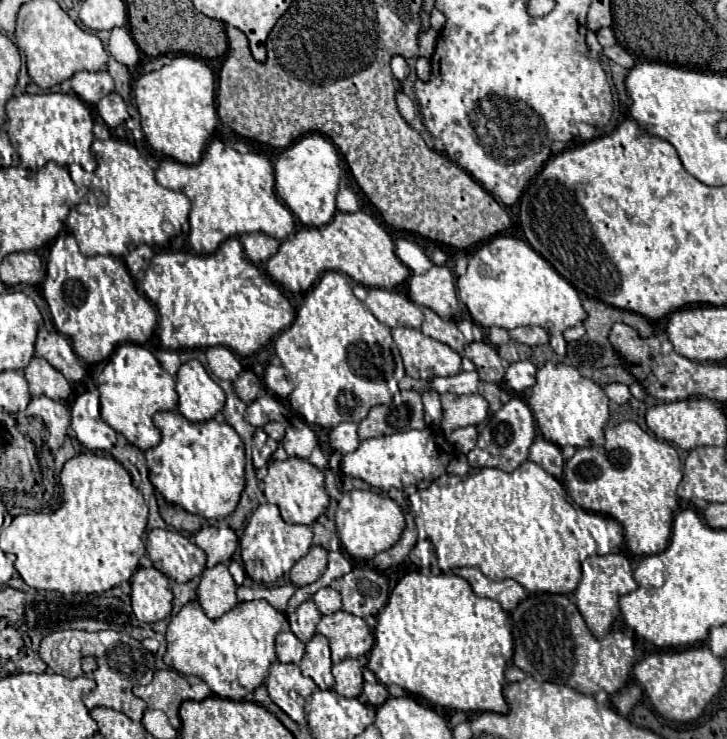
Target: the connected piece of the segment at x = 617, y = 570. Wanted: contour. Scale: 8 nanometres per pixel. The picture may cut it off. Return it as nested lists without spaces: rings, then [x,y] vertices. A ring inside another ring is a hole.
[[[607,554],[607,556],[591,556],[583,562],[583,578],[575,590],[575,604],[581,616],[587,622],[587,628],[593,632],[597,640],[601,640],[611,628],[613,620],[619,614],[619,598],[637,590],[637,582],[633,580],[633,570],[629,560],[623,554]]]

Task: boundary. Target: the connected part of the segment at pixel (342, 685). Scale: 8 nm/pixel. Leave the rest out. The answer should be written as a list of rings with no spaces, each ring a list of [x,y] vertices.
[[[347,658],[339,664],[333,666],[333,676],[335,676],[335,686],[333,690],[341,696],[353,696],[357,698],[363,688],[363,676],[361,676],[361,666],[355,658]]]

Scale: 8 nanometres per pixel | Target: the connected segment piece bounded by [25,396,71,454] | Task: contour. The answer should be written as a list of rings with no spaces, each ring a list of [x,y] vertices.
[[[39,396],[29,402],[25,412],[27,412],[27,416],[39,416],[45,422],[47,432],[49,432],[47,446],[55,454],[67,436],[67,428],[69,428],[69,420],[71,420],[69,406],[63,402],[55,402],[47,396]]]

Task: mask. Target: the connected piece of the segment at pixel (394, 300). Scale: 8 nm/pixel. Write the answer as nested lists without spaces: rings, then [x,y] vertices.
[[[369,288],[369,296],[365,300],[369,312],[389,328],[407,326],[407,328],[421,328],[423,310],[411,302],[405,294],[383,290],[383,288]]]

